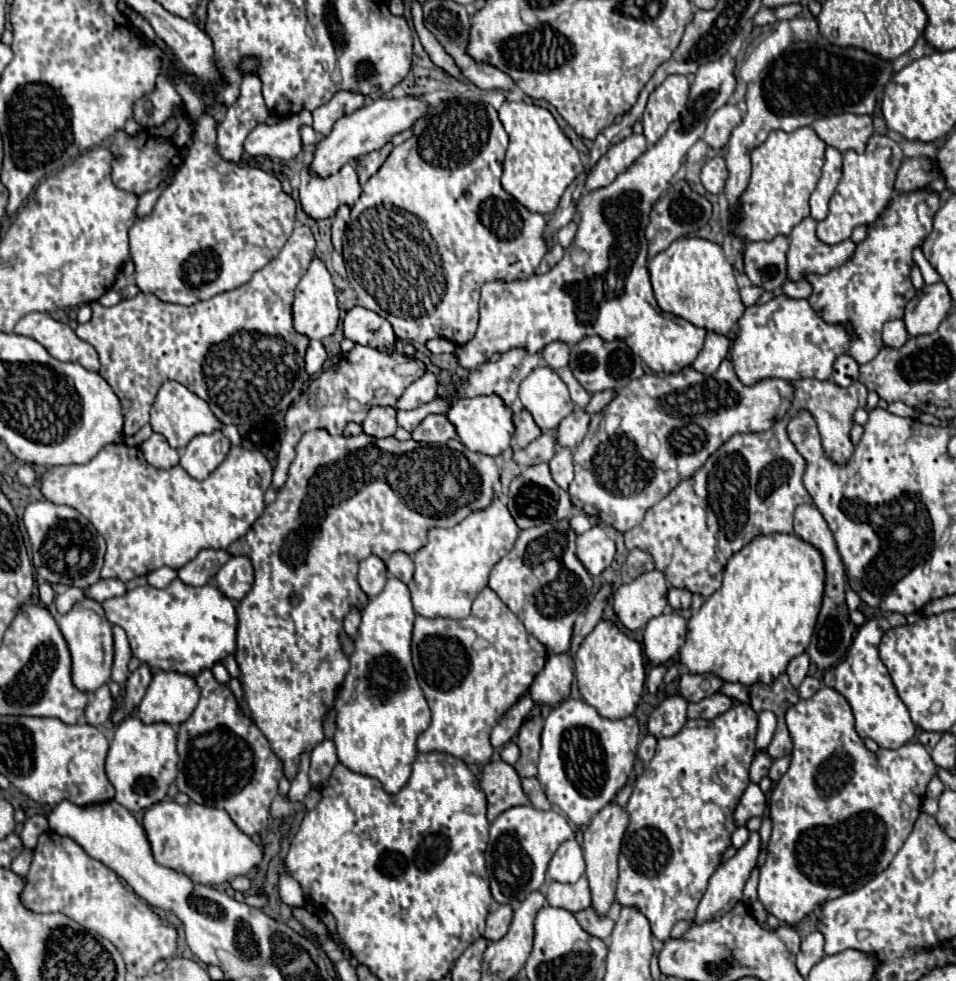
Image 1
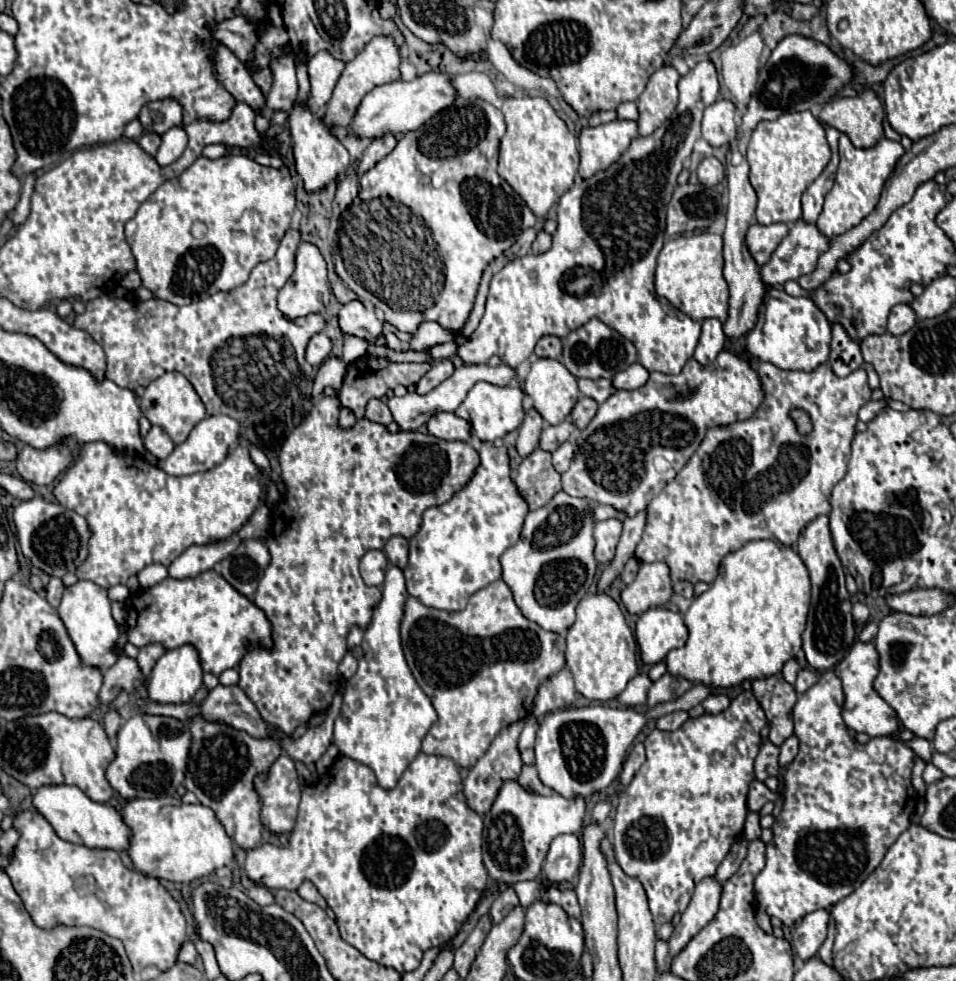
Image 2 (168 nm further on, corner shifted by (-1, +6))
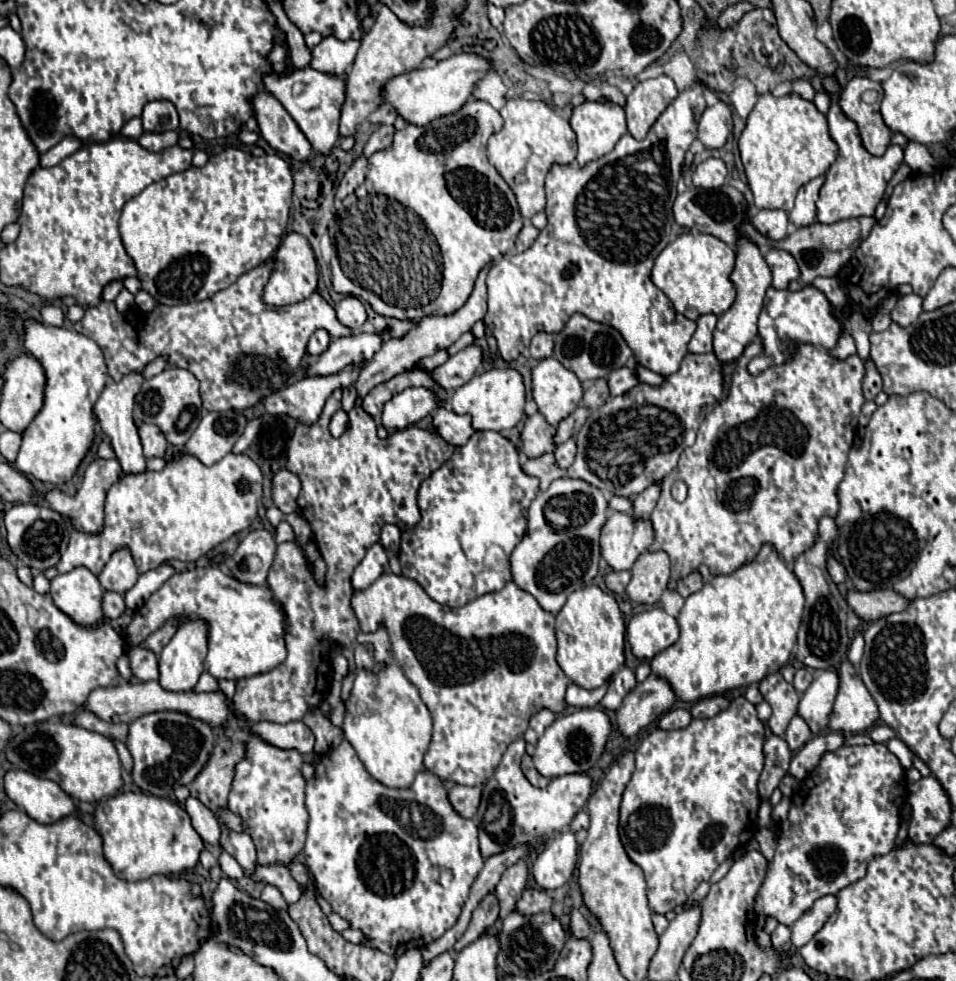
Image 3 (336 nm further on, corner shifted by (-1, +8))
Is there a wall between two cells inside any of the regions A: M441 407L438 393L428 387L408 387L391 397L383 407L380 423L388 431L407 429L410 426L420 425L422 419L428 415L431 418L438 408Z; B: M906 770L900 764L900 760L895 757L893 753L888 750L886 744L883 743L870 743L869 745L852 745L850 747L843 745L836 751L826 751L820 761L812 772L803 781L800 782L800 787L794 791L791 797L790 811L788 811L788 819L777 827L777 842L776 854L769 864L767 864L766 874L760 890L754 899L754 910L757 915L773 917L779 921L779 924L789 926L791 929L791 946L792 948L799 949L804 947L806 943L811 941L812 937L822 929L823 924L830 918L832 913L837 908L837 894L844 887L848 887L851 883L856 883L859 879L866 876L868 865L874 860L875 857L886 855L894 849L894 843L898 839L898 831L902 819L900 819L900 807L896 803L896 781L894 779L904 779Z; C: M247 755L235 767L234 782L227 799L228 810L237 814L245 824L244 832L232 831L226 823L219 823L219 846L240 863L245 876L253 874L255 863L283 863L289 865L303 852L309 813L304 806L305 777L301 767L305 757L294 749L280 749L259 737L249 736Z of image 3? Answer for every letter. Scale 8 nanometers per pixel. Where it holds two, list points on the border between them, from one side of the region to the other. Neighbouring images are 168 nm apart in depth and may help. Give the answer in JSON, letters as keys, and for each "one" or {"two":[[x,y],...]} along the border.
{"A":"one","B":{"two":[[836,896],[833,894],[821,896],[789,926]]},"C":{"two":[[244,832],[248,833],[253,841],[257,861]]}}

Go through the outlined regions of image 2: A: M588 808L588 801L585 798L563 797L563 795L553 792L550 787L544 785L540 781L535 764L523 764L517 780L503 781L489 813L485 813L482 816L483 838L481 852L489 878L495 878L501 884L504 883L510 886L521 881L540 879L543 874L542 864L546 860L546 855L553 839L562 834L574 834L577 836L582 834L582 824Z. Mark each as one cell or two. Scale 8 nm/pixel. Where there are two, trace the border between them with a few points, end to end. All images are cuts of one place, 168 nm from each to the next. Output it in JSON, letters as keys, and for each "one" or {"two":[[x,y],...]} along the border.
{"A":{"two":[[517,779],[528,791],[542,795],[548,795],[553,792]]}}

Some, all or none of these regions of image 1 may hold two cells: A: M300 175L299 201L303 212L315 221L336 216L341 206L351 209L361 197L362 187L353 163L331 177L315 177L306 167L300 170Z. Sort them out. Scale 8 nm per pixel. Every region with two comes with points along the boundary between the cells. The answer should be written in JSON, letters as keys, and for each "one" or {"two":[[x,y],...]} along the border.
{"A":"one"}

